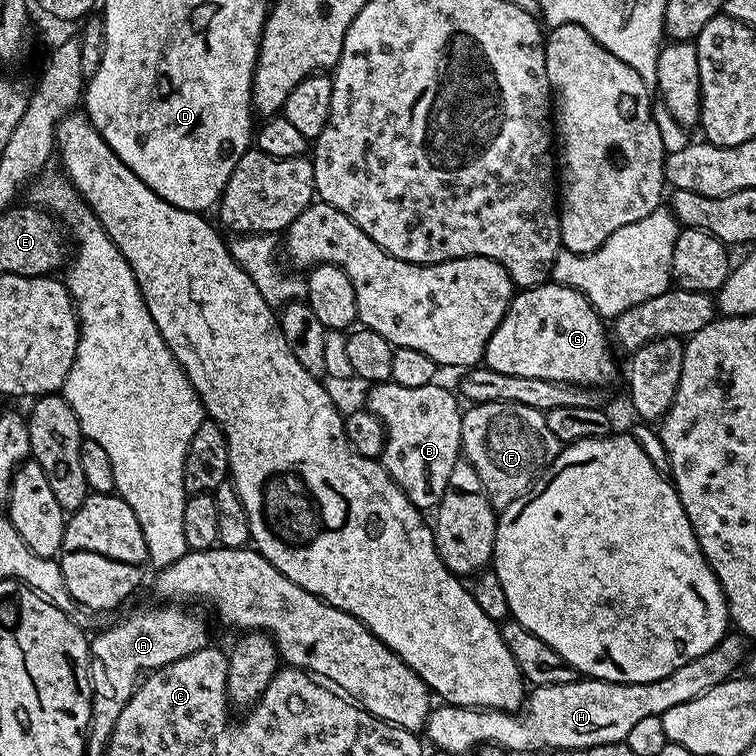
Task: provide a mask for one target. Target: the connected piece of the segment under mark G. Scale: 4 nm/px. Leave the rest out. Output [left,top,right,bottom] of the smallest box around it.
[483,282,616,386]

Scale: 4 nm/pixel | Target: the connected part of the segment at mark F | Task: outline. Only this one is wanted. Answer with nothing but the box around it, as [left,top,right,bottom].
[460,402,562,510]

